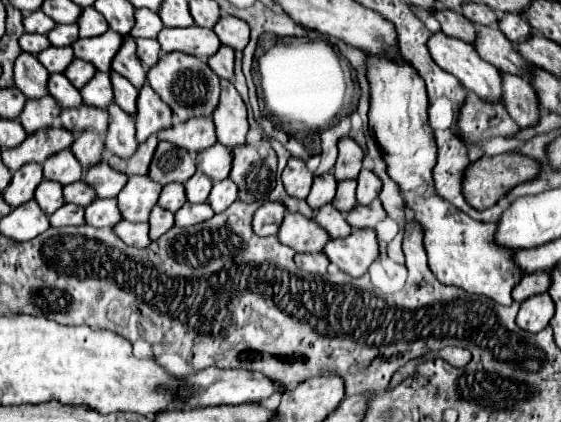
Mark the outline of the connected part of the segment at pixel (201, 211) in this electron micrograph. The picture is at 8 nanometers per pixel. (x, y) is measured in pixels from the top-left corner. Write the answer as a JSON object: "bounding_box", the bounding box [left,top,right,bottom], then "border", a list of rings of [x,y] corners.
{"bounding_box":[175,203,215,227],"border":[[[187,203],[183,205],[177,213],[175,213],[175,225],[177,227],[189,227],[189,225],[197,225],[201,221],[207,221],[215,215],[215,211],[211,209],[209,203],[201,203],[201,205],[193,205]]]}

